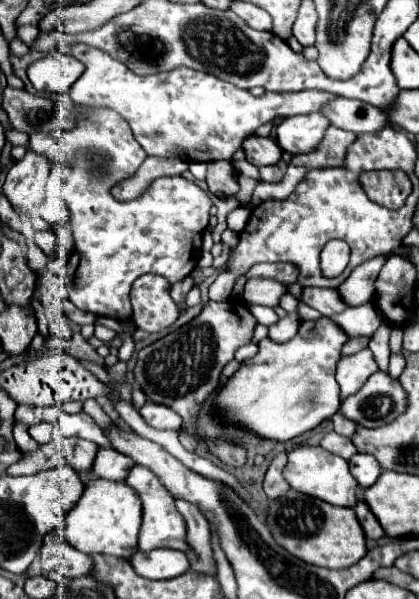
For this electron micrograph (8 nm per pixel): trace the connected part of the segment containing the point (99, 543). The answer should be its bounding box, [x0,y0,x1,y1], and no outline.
[63,478,141,558]

